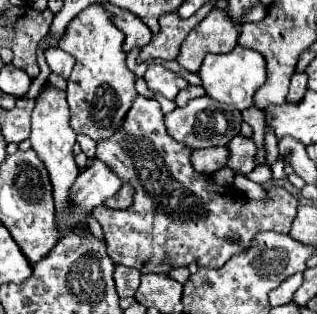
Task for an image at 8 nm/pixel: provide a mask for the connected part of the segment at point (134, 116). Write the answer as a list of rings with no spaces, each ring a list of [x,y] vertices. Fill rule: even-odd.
[[[138,96],[114,134],[108,140],[100,140],[96,146],[96,158],[102,160],[124,184],[134,188],[134,204],[128,210],[108,210],[98,206],[92,212],[92,216],[102,224],[108,256],[114,260],[114,264],[136,268],[142,274],[166,274],[172,268],[186,268],[192,262],[196,262],[198,268],[220,268],[234,254],[250,248],[256,234],[266,230],[288,234],[298,208],[298,202],[290,192],[286,192],[282,186],[272,186],[266,190],[266,200],[250,200],[230,186],[216,186],[208,174],[192,170],[192,152],[168,136],[162,118],[164,114],[154,98]]]

